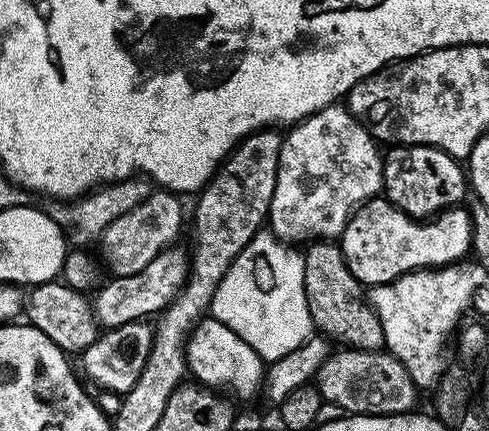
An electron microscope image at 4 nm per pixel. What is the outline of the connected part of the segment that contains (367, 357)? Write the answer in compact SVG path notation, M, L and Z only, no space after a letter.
M349 347L332 350L313 382L319 388L324 404L336 403L340 412L348 415L405 415L416 410L415 402L421 395L413 377L409 377L409 369L386 349L361 351Z

